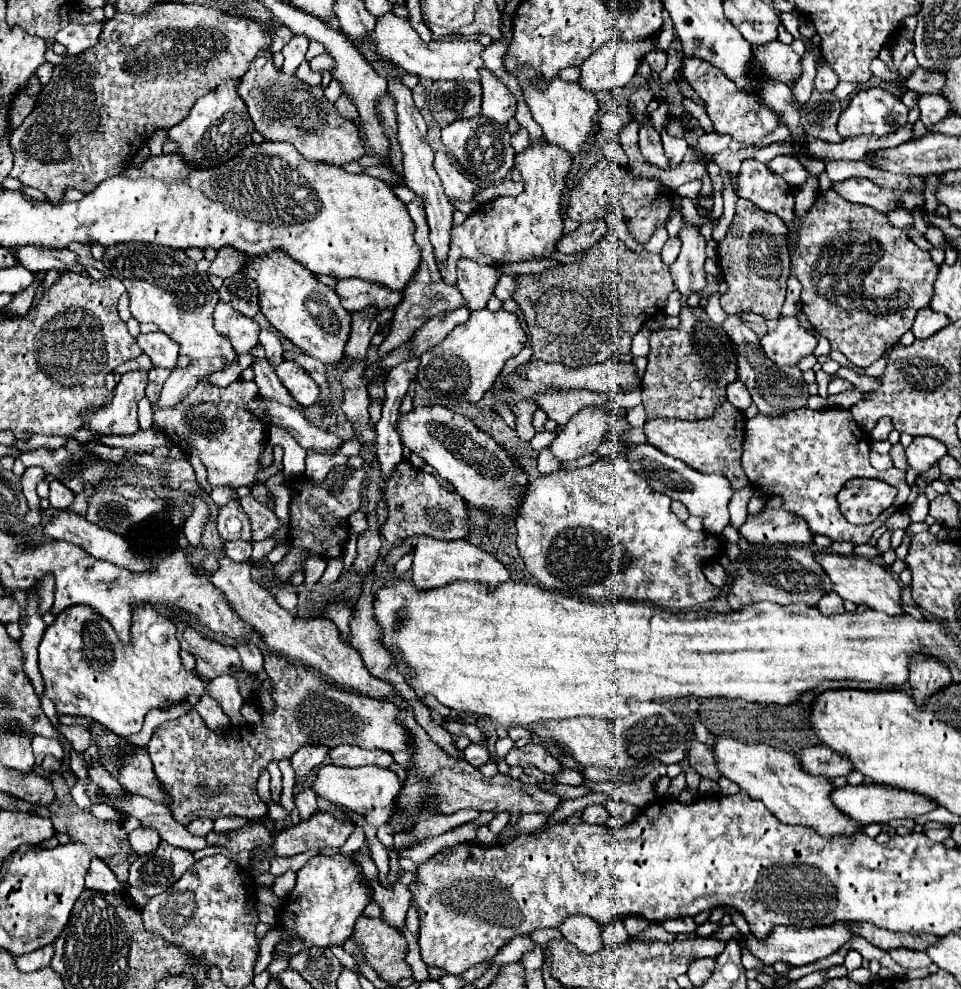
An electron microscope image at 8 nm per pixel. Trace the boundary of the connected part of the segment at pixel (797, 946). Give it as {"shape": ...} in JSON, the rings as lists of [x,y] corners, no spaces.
{"shape":[[[832,922],[828,926],[812,926],[812,928],[798,928],[798,926],[776,926],[776,930],[772,930],[768,942],[760,942],[754,936],[750,936],[746,940],[748,950],[760,958],[766,966],[772,966],[774,962],[782,960],[788,962],[792,966],[804,966],[804,964],[812,964],[818,962],[822,958],[828,958],[832,954],[836,954],[844,944],[848,944],[856,934],[852,932],[852,922]]]}

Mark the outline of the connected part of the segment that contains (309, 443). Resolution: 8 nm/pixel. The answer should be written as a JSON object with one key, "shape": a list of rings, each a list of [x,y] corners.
{"shape":[[[278,402],[268,404],[268,416],[274,424],[286,428],[302,448],[306,450],[322,450],[322,452],[334,452],[342,440],[334,432],[324,432],[316,426],[312,426],[304,414],[300,414],[296,408],[282,406]]]}

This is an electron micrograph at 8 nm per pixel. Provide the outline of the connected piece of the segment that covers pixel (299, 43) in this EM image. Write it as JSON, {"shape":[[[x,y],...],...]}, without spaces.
{"shape":[[[296,34],[296,36],[282,48],[282,54],[284,54],[284,68],[282,68],[282,70],[284,70],[286,74],[294,76],[296,68],[298,68],[300,62],[304,60],[306,50],[308,50],[308,38]]]}

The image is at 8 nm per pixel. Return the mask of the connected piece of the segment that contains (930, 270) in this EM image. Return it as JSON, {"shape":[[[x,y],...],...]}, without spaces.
{"shape":[[[832,190],[820,192],[808,216],[800,220],[796,252],[790,254],[792,274],[802,284],[802,312],[818,334],[828,338],[832,350],[840,350],[856,366],[870,366],[880,360],[912,328],[916,312],[930,306],[938,278],[938,266],[930,252],[918,248],[904,230],[892,226],[884,214],[870,206],[852,204]]]}

